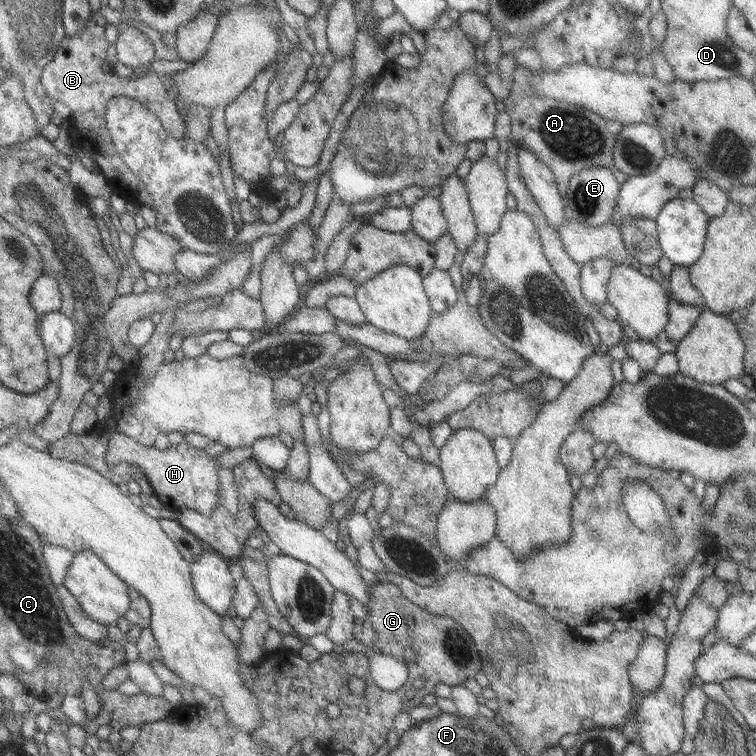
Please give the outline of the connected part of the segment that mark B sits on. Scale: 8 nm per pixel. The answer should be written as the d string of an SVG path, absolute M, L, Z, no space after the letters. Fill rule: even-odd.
M99 11L91 13L91 19L83 31L75 36L67 35L59 47L53 62L49 63L42 74L42 83L47 94L55 101L68 106L70 116L64 127L64 134L84 159L91 165L97 166L111 182L123 187L123 198L133 200L142 206L153 209L154 200L147 190L146 184L125 164L122 157L115 150L114 141L110 138L106 127L106 112L111 99L123 94L127 98L138 100L155 112L167 133L173 137L186 138L187 124L170 92L165 87L164 79L155 72L147 72L139 78L120 77L114 72L101 69L101 62L105 58L107 42L105 40L107 20Z

